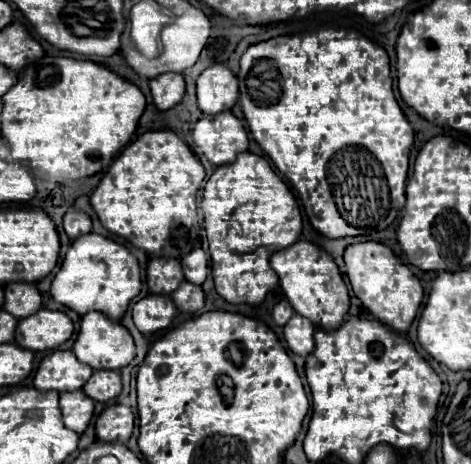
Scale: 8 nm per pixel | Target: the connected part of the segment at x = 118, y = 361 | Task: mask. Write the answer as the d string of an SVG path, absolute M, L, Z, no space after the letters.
M86 313L82 317L80 333L76 337L72 351L82 363L90 365L92 369L122 369L136 357L134 339L128 333L128 329L120 323L110 321L108 317L104 317L104 313Z

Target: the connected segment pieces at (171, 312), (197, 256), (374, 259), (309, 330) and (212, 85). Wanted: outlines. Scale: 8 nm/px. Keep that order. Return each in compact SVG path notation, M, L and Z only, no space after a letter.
M146 295L132 309L132 317L140 333L154 333L158 329L169 328L176 313L177 308L170 295Z
M194 249L188 255L184 255L182 267L184 267L184 275L188 281L192 281L194 285L202 285L208 275L208 257L204 249Z
M364 241L346 247L344 261L346 261L346 275L352 285L352 291L362 301L362 305L390 329L398 333L406 333L424 297L418 277L404 263L398 261L398 257L392 253L390 247L378 241Z
M294 315L288 325L284 325L284 337L292 353L296 355L310 355L314 349L314 325L302 315Z
M214 63L202 71L196 81L198 107L204 115L216 115L232 109L238 101L238 79L222 63Z

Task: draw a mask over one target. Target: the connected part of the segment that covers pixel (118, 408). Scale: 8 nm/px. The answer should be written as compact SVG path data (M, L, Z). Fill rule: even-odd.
M108 405L96 419L96 437L108 443L126 443L134 429L134 413L128 405Z

